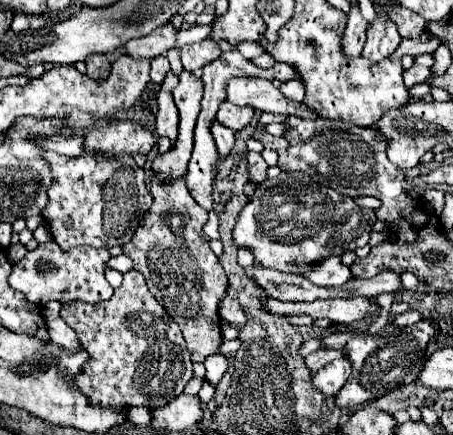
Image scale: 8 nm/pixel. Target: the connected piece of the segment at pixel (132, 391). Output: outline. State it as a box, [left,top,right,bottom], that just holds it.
[61,271,193,407]

